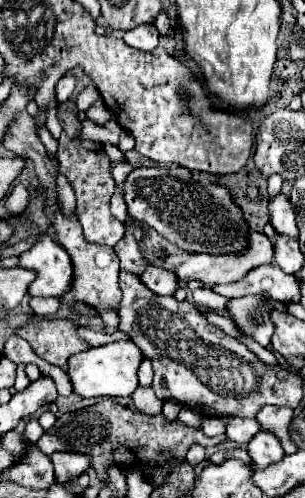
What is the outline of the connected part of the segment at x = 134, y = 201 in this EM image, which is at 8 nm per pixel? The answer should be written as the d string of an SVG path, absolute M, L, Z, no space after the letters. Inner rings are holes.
M134 168L124 184L122 194L128 204L128 216L136 222L158 230L172 244L188 252L230 254L248 244L248 228L224 186L202 184L186 168Z

